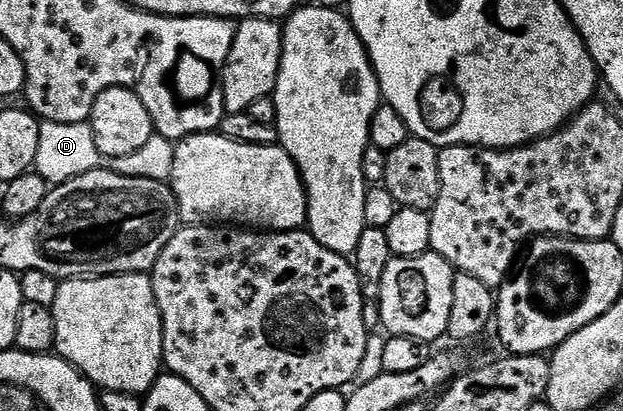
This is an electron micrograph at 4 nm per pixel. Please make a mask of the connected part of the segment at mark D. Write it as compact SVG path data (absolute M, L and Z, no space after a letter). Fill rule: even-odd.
M40 121L40 134L38 135L38 155L34 172L47 181L49 186L55 187L74 179L78 175L86 175L90 171L103 168L111 173L137 177L138 179L154 179L165 183L171 182L174 171L174 155L176 145L162 134L153 132L145 145L138 147L130 155L121 157L103 157L98 151L98 143L94 143L94 131L88 121L82 123L54 123L53 121Z

